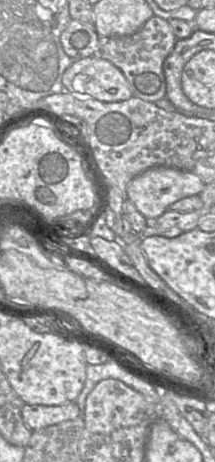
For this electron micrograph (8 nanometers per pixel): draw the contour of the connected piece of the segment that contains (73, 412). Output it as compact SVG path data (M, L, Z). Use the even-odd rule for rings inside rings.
M75 402L62 405L25 404L21 415L27 427L34 431L82 417L82 409Z

